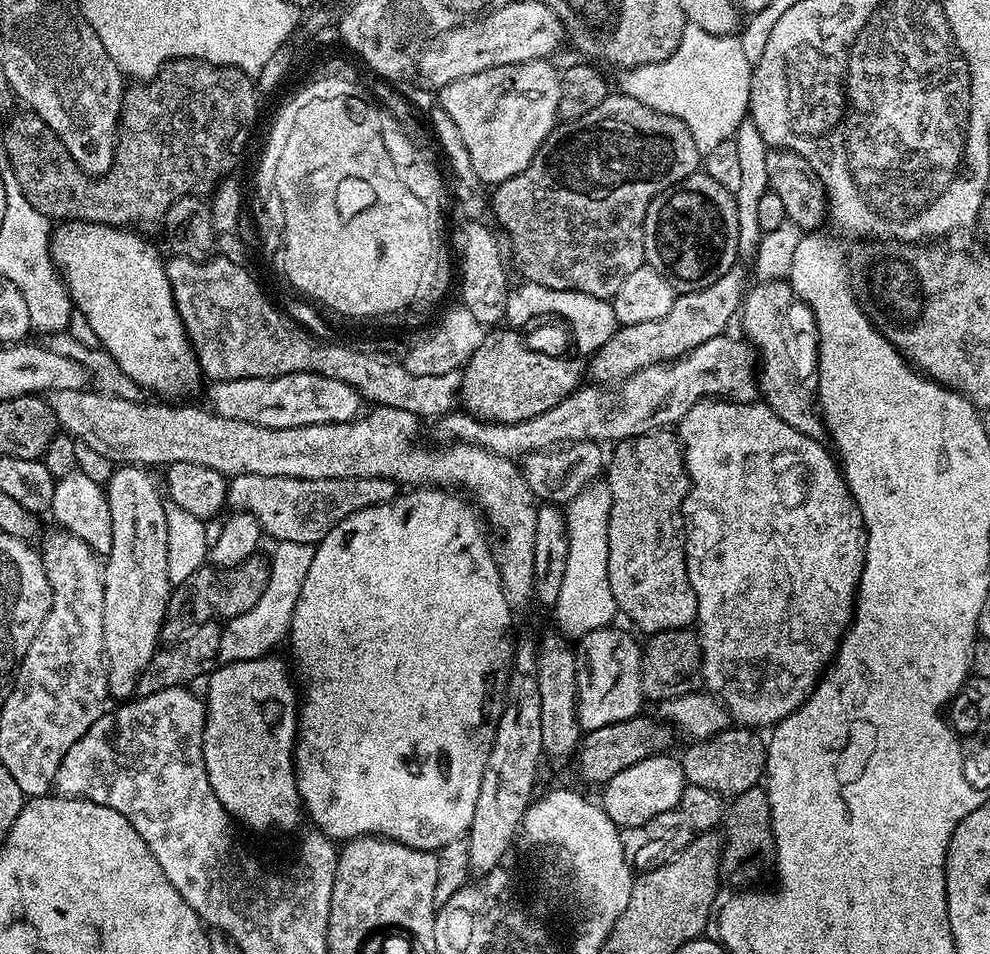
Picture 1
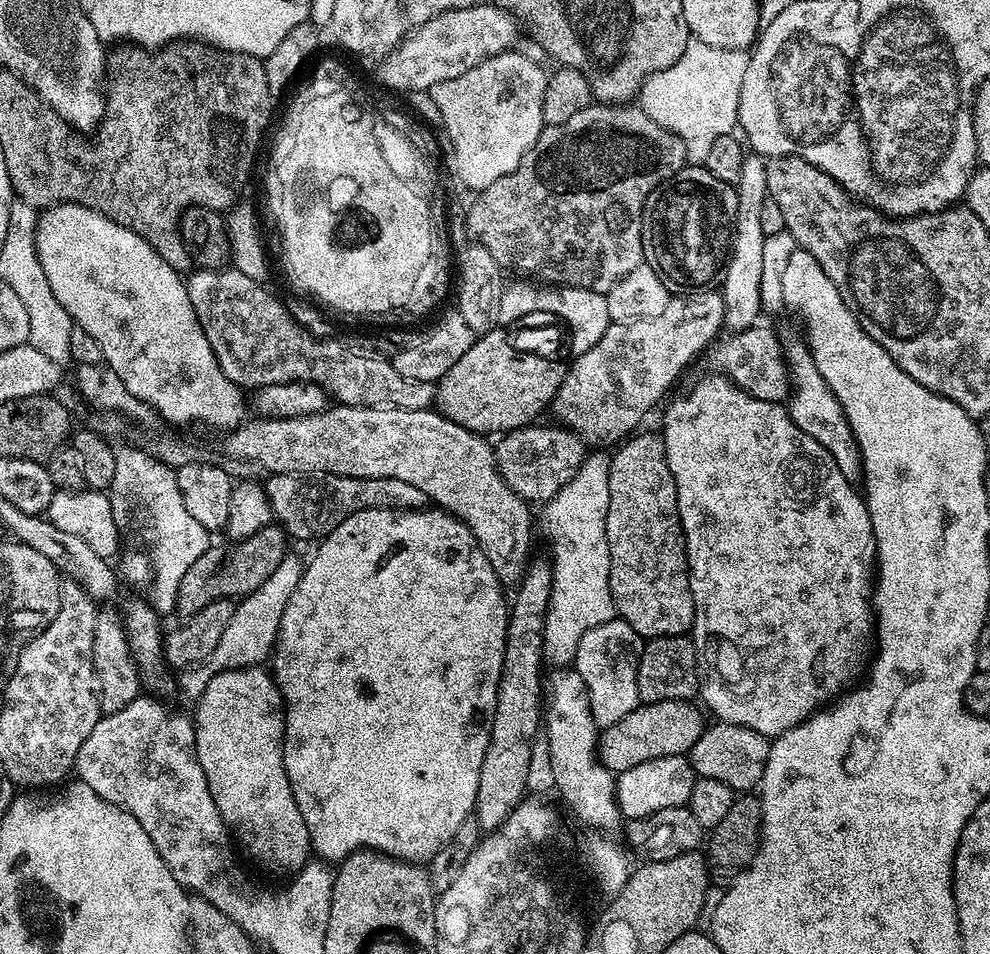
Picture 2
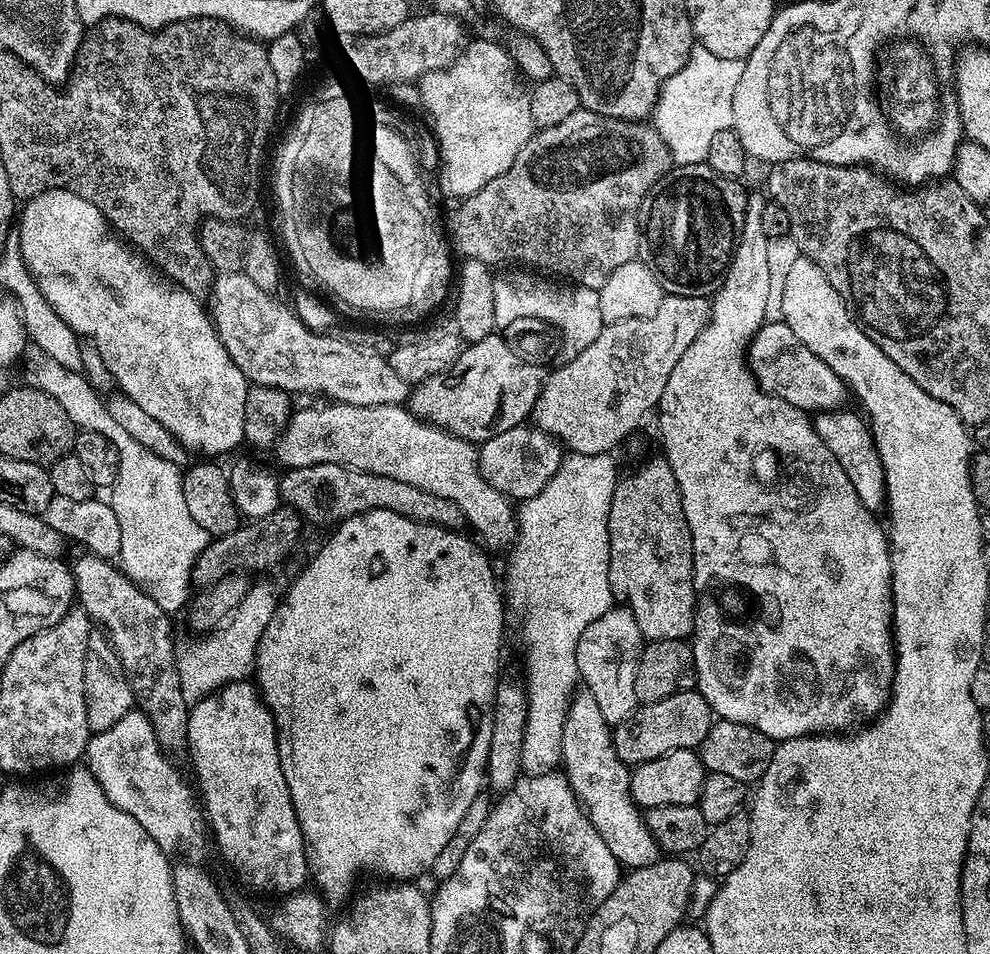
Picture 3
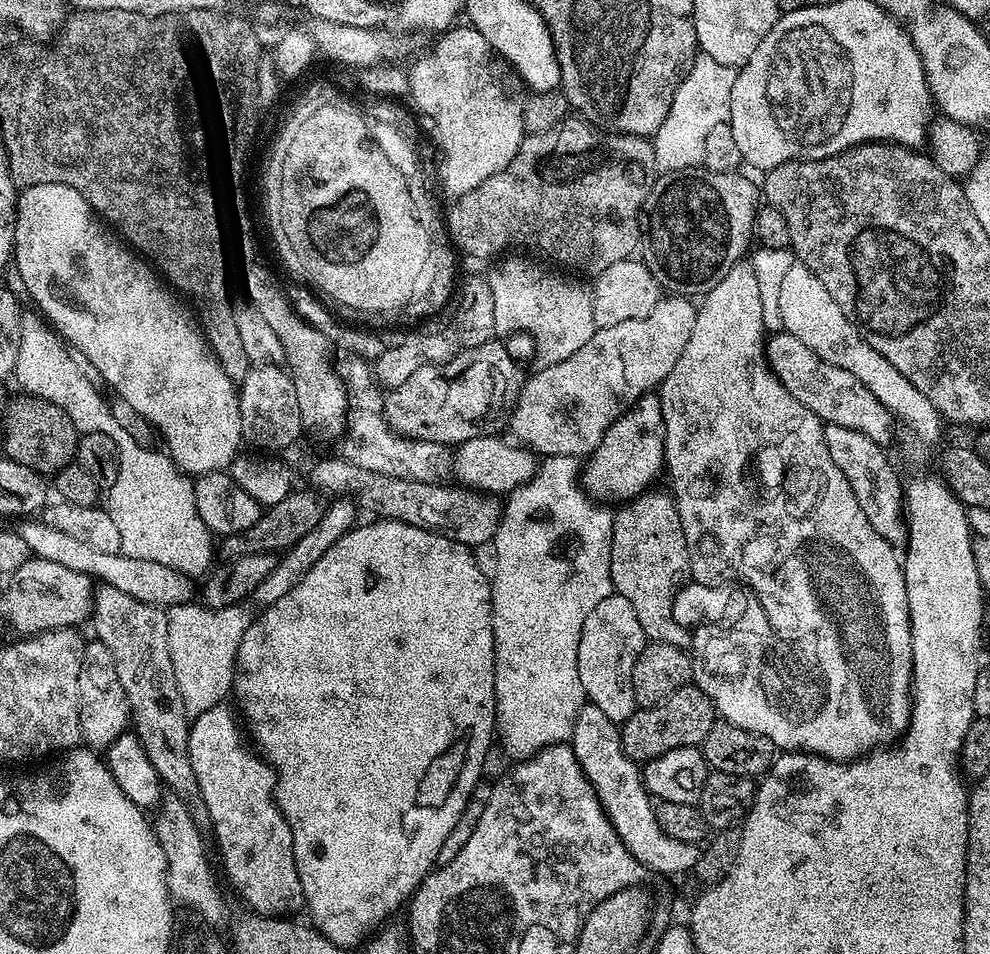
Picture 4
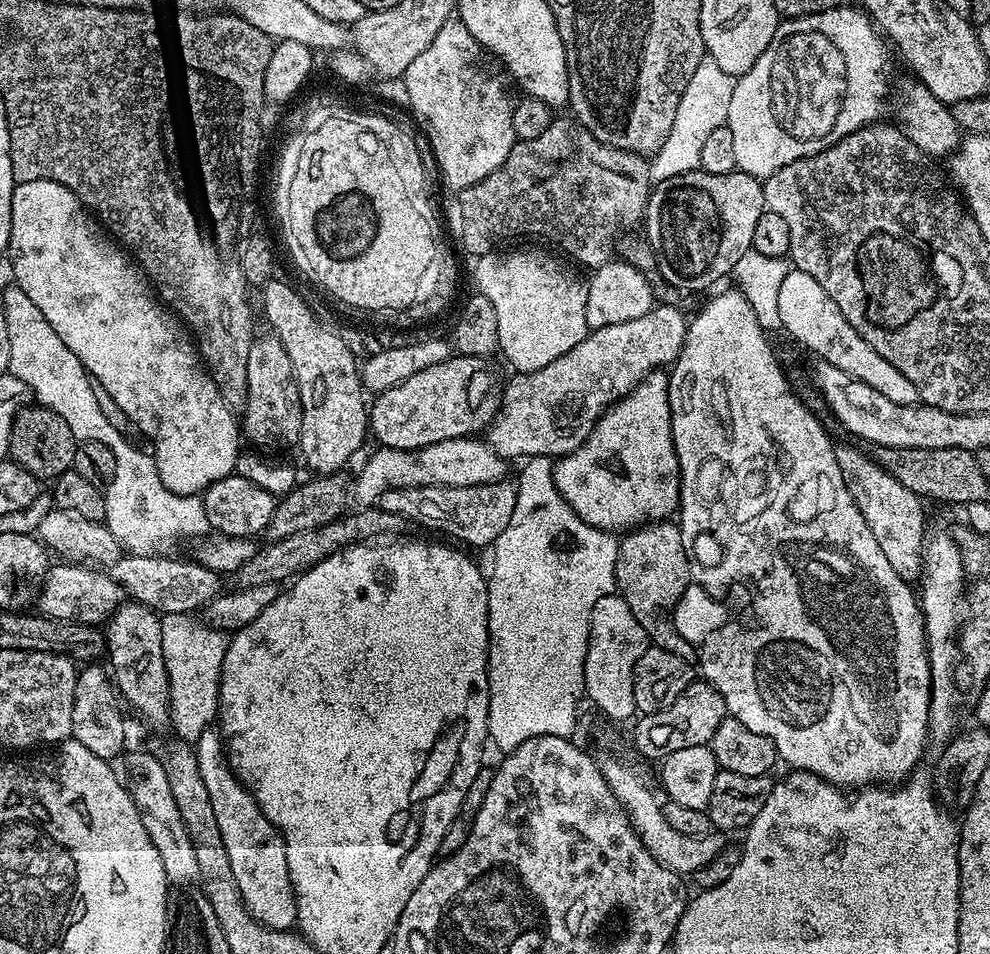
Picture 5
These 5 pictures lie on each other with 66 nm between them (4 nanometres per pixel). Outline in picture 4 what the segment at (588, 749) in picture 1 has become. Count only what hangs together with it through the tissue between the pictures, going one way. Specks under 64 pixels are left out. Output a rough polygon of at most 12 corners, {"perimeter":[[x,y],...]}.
{"perimeter":[[695,683],[619,725],[622,750],[647,762],[703,745],[718,713]]}

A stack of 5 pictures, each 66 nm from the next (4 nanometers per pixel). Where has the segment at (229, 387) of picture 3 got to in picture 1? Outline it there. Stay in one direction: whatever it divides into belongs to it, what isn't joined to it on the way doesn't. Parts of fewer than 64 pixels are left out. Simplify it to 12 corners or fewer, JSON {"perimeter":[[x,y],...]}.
{"perimeter":[[65,220],[52,260],[75,311],[145,393],[202,381],[165,257]]}

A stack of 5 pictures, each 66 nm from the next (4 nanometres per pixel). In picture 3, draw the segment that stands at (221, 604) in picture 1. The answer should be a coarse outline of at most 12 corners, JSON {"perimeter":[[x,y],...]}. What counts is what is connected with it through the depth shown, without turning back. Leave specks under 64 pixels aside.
{"perimeter":[[281,506],[212,538],[191,583],[233,570],[278,567],[295,550],[302,517]]}

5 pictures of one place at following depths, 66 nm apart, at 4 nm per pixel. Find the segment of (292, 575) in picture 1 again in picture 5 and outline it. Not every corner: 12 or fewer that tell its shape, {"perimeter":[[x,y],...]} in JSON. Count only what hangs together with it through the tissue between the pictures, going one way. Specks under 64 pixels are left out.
{"perimeter":[[163,613],[171,727],[194,742],[220,710],[229,633]]}

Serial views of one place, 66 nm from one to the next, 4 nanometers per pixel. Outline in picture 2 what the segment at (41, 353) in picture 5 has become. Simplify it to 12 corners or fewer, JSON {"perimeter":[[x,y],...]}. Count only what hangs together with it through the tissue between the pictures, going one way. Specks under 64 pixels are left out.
{"perimeter":[[115,447],[109,491],[118,518],[146,508],[148,598],[176,609],[178,585],[211,547],[187,513],[175,469],[145,449]]}

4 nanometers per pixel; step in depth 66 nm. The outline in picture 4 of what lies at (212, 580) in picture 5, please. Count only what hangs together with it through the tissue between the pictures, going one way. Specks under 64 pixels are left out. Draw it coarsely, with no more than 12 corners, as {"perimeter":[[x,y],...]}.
{"perimeter":[[43,519],[19,525],[35,559],[165,610],[193,599],[193,577],[102,554]]}

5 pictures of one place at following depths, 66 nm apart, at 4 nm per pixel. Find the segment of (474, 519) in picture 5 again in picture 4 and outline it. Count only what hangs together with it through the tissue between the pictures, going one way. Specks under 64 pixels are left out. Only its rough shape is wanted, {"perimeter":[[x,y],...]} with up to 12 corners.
{"perimeter":[[320,460],[311,487],[373,517],[447,534],[473,550],[496,535],[495,495],[362,474]]}

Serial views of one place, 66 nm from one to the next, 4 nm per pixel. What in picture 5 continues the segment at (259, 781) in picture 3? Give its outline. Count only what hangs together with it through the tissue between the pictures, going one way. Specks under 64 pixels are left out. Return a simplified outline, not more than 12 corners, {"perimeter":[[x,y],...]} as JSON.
{"perimeter":[[219,731],[198,770],[245,910],[296,924],[284,836],[228,765]]}

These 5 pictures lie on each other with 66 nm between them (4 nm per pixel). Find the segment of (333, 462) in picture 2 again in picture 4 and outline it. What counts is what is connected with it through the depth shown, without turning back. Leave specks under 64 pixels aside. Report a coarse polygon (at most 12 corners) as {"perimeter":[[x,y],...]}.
{"perimeter":[[376,412],[351,413],[339,455],[361,473],[440,482],[449,445],[399,436]]}

